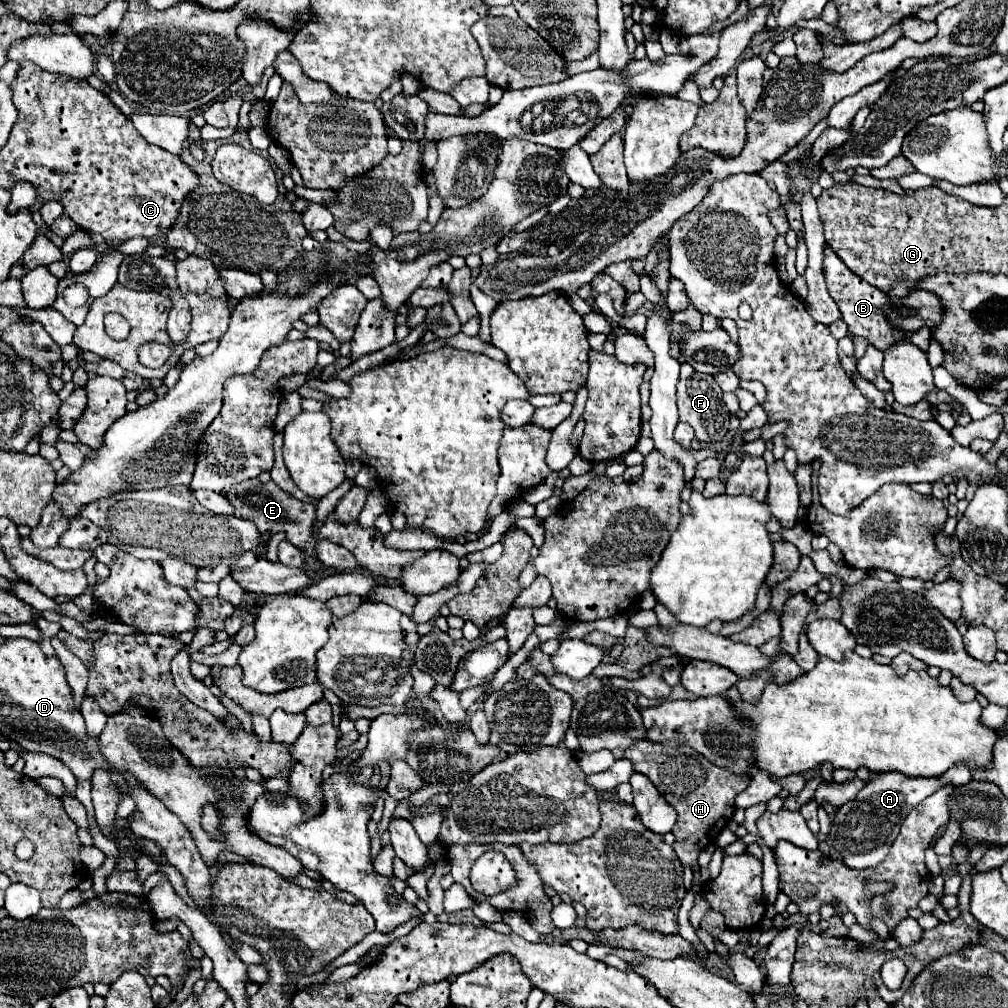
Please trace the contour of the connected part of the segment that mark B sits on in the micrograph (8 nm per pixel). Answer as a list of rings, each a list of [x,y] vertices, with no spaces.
[[[825,245],[825,253],[823,253],[823,277],[827,283],[827,291],[833,297],[833,301],[837,303],[839,311],[843,313],[843,321],[847,323],[851,335],[861,335],[861,337],[869,339],[869,343],[873,347],[877,347],[879,351],[885,351],[893,343],[907,337],[903,331],[895,331],[885,319],[885,311],[889,309],[887,295],[883,291],[877,291],[873,285],[865,283],[861,277],[853,275],[845,267],[845,263],[841,263],[841,259],[833,253],[833,249],[829,245]]]

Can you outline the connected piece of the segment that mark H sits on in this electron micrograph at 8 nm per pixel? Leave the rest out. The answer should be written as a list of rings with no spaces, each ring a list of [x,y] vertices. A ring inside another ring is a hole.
[[[641,739],[625,749],[625,757],[631,759],[637,773],[647,775],[657,791],[677,811],[677,823],[673,827],[673,849],[683,865],[697,865],[697,855],[707,845],[715,843],[715,837],[731,821],[735,813],[735,797],[749,785],[749,775],[733,775],[729,769],[709,763],[701,753],[691,747],[661,747],[661,743],[649,743]]]

